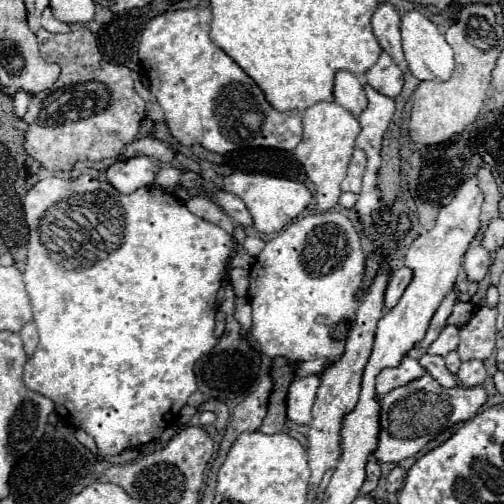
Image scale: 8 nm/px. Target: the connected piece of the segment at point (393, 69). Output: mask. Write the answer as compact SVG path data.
M382 53L378 63L366 73L366 83L374 87L378 93L394 99L396 95L400 95L404 79L400 67L390 59L390 55Z

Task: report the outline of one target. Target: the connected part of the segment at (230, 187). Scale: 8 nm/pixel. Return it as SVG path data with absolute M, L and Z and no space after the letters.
M236 171L228 177L224 177L224 187L222 189L238 195L246 203L246 207L248 207L252 219L254 219L254 227L260 233L266 233L266 235L282 231L312 201L312 193L306 189L304 183L290 181L290 179L284 179L284 177L270 177L270 175L262 175L262 173Z

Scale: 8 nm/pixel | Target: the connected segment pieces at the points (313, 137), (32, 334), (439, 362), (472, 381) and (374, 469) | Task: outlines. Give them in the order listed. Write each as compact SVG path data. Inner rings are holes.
M316 103L314 107L304 111L302 117L304 133L302 141L294 151L296 161L304 167L308 179L316 185L316 211L330 211L338 205L340 183L346 177L346 167L354 151L354 141L360 133L358 119L348 113L338 103Z
M32 321L22 327L20 339L24 341L24 351L26 351L26 355L32 357L32 353L36 351L36 345L38 345L38 331L36 331L36 325L34 325Z
M422 355L422 357L420 357L420 365L422 365L442 387L456 387L456 385L458 385L456 375L452 375L452 373L446 369L444 357Z
M470 359L470 361L464 361L458 369L458 379L462 385L466 387L474 387L474 385L480 385L484 379L486 379L486 369L484 369L484 363L478 361L478 359Z
M370 457L368 463L366 463L366 481L364 481L360 493L366 495L366 493L374 491L374 487L378 485L378 479L380 479L380 465L378 465L378 461L374 457Z

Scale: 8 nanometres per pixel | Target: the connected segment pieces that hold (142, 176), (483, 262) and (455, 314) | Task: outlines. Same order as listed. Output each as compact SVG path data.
M150 157L122 159L122 161L116 161L106 171L106 181L124 195L134 193L140 187L152 185L154 177L156 177L156 171L154 171L154 163Z
M470 247L464 257L464 273L470 283L480 283L490 267L490 253L484 247Z
M458 301L458 303L452 307L452 313L450 313L450 317L448 317L448 323L450 323L450 325L456 325L456 327L462 327L462 325L466 325L466 323L470 321L472 311L474 311L472 303Z

